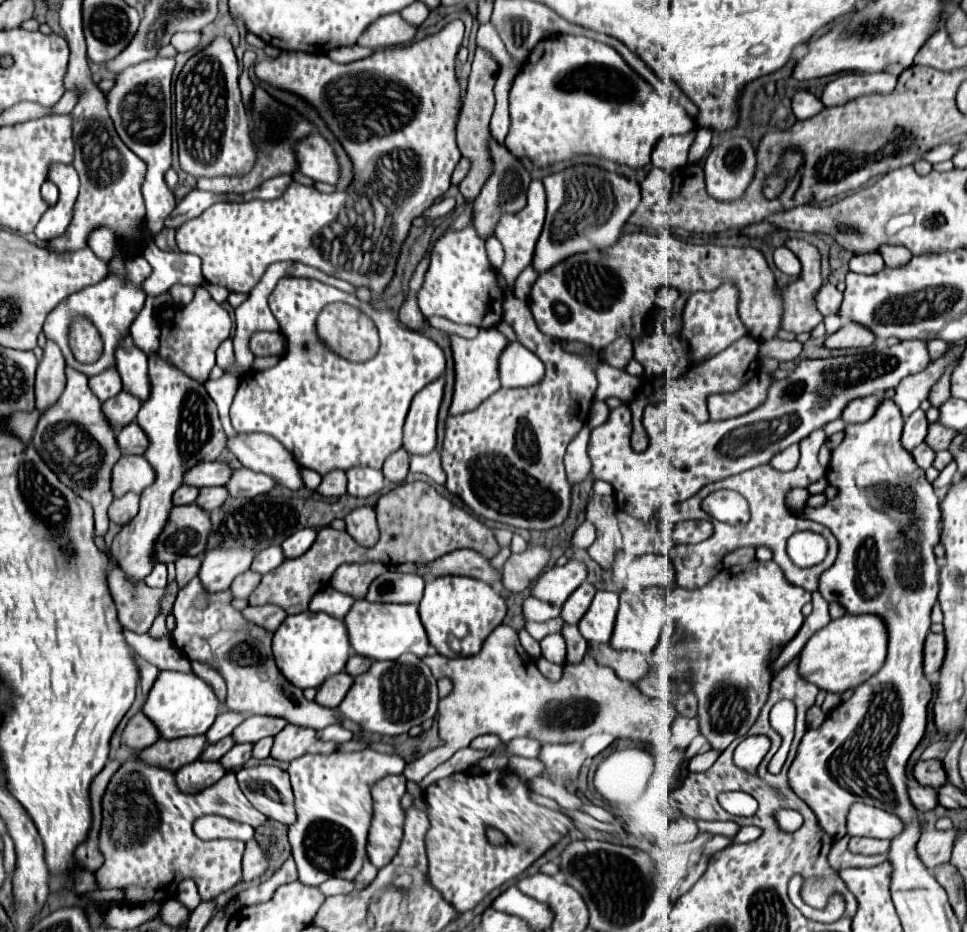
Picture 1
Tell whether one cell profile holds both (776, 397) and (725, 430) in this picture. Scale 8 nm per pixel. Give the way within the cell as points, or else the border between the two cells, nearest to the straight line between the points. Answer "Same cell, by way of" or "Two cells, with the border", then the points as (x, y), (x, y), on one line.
Same cell, by way of (749, 419), (727, 427)

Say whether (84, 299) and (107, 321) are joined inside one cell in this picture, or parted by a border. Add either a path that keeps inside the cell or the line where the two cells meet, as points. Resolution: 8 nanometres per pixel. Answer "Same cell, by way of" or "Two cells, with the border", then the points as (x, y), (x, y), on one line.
Same cell, by way of (95, 312)

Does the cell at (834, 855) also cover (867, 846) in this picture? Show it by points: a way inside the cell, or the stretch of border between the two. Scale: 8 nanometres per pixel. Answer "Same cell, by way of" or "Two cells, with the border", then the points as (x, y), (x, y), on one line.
Two cells, with the border (851, 837), (848, 843), (848, 849), (853, 854), (862, 854), (865, 856), (879, 854), (886, 855)

